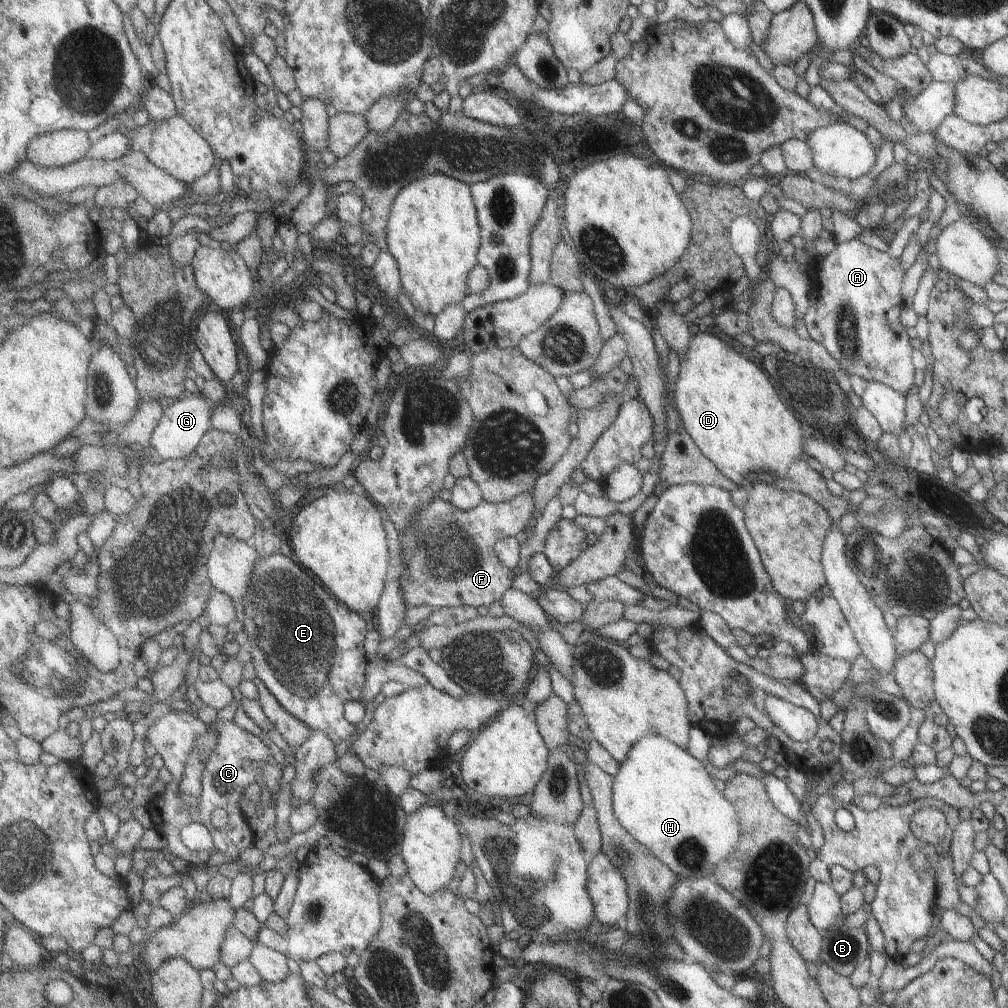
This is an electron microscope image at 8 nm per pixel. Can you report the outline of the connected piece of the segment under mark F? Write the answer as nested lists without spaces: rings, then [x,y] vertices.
[[[525,492],[516,499],[499,503],[481,502],[479,506],[464,510],[436,498],[417,512],[416,520],[404,534],[399,535],[400,551],[405,566],[409,568],[407,578],[399,577],[407,609],[412,606],[431,606],[434,610],[447,606],[470,605],[471,607],[491,607],[514,586],[516,579],[513,570],[504,566],[497,557],[496,546],[499,540],[506,537],[516,537],[529,527],[529,520],[536,515],[536,501],[532,492]]]

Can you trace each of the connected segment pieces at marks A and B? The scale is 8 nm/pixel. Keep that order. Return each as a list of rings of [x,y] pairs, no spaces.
[[[856,237],[835,244],[831,252],[819,259],[821,262],[818,268],[812,271],[808,308],[801,316],[809,339],[825,348],[846,374],[855,374],[864,380],[875,380],[905,396],[913,390],[914,368],[910,360],[913,348],[909,345],[905,328],[898,320],[902,310],[900,283],[904,276],[899,258],[869,248]]]
[[[841,924],[823,931],[819,958],[831,970],[849,977],[853,968],[868,958],[868,944],[862,928],[849,928]]]

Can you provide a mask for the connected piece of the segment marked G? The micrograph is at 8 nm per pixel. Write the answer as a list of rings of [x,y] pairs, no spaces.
[[[199,393],[194,394],[191,398],[185,398],[185,400],[170,402],[164,410],[159,426],[155,428],[155,432],[151,436],[149,449],[144,454],[160,456],[163,460],[181,459],[190,456],[201,443],[201,438],[213,429],[211,416],[213,416],[214,408],[215,405]]]

